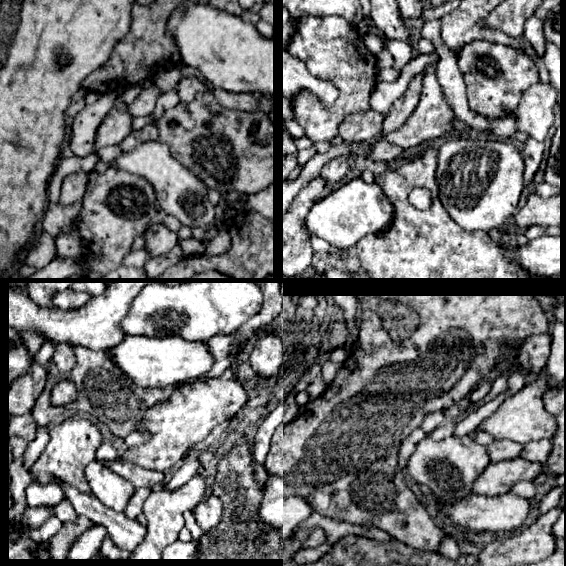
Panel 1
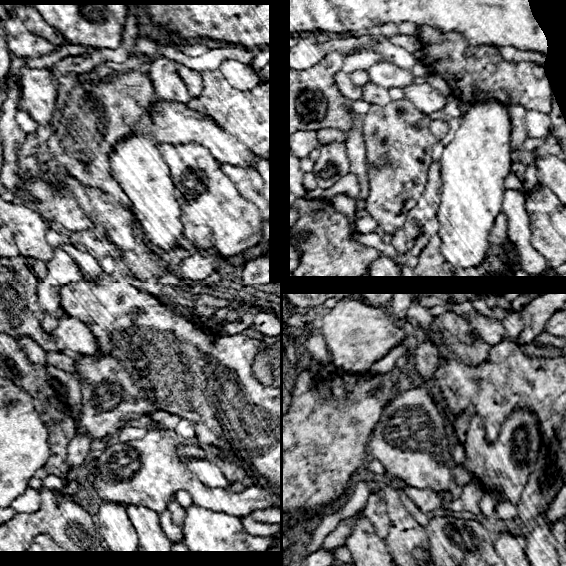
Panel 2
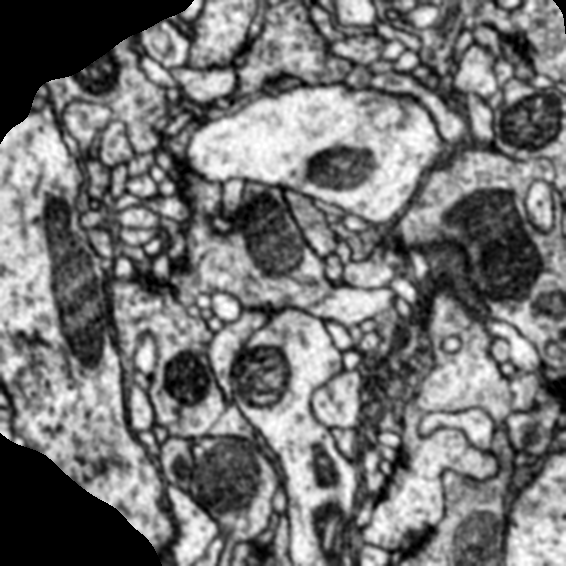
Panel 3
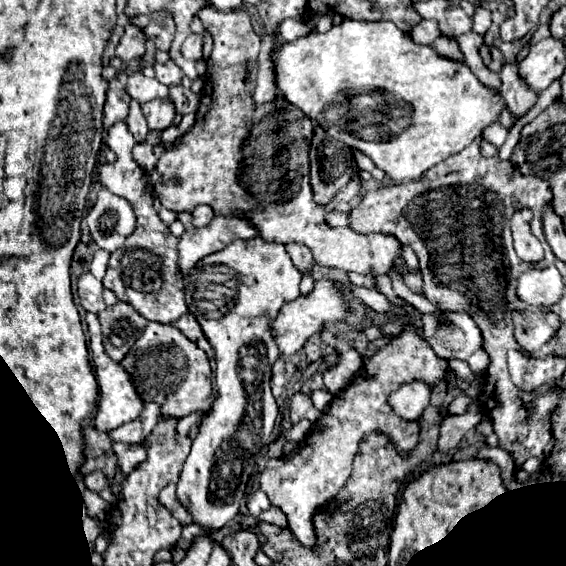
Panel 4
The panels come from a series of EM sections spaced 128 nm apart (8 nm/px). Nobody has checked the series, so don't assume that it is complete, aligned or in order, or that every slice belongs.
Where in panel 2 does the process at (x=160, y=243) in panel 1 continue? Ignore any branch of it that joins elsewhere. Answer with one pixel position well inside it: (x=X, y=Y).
(x=301, y=144)

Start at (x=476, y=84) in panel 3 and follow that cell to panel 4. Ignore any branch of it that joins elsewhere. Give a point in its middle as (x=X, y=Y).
(x=547, y=62)

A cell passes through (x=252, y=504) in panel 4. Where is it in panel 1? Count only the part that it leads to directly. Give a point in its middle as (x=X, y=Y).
(x=208, y=514)

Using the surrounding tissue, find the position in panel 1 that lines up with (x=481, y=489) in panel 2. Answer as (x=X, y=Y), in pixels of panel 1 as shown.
(x=531, y=119)

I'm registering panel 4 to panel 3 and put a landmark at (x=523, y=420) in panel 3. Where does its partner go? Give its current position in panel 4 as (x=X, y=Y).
(x=454, y=418)

